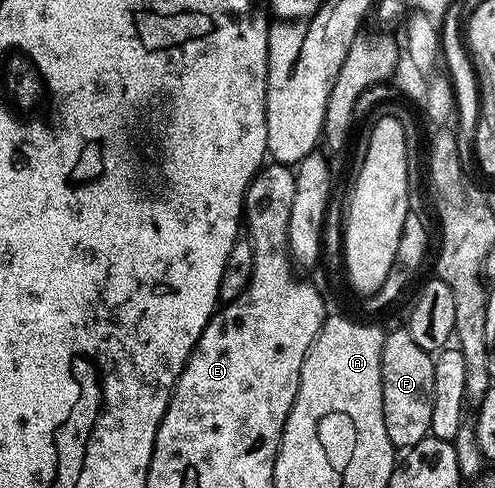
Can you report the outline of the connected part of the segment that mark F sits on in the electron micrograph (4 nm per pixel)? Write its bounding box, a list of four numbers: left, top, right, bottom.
[382,328,434,451]

